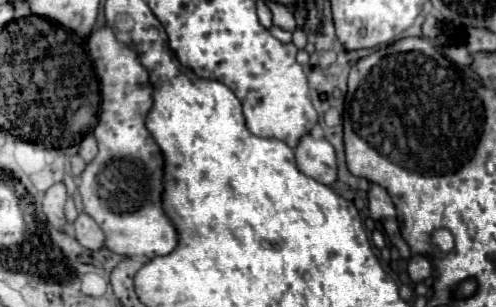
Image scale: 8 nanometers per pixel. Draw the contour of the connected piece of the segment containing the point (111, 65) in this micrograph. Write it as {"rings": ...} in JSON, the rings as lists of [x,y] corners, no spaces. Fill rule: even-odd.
{"rings":[[[109,26],[99,28],[87,40],[89,56],[95,64],[95,72],[101,78],[101,114],[99,122],[93,128],[93,136],[99,144],[99,152],[95,160],[81,174],[79,194],[83,198],[83,210],[103,228],[105,248],[121,254],[121,256],[163,256],[169,254],[177,246],[177,232],[171,220],[165,216],[161,208],[161,192],[163,192],[163,156],[155,140],[151,138],[145,124],[145,114],[151,106],[151,86],[147,82],[147,70],[141,66],[137,52],[117,42],[113,30]]]}

